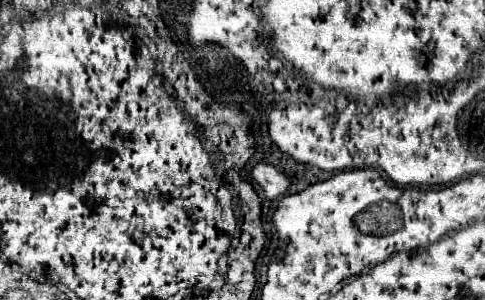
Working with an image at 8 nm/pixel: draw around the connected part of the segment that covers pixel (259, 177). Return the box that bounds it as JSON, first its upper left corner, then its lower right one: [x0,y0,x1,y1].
[247,164,289,200]

